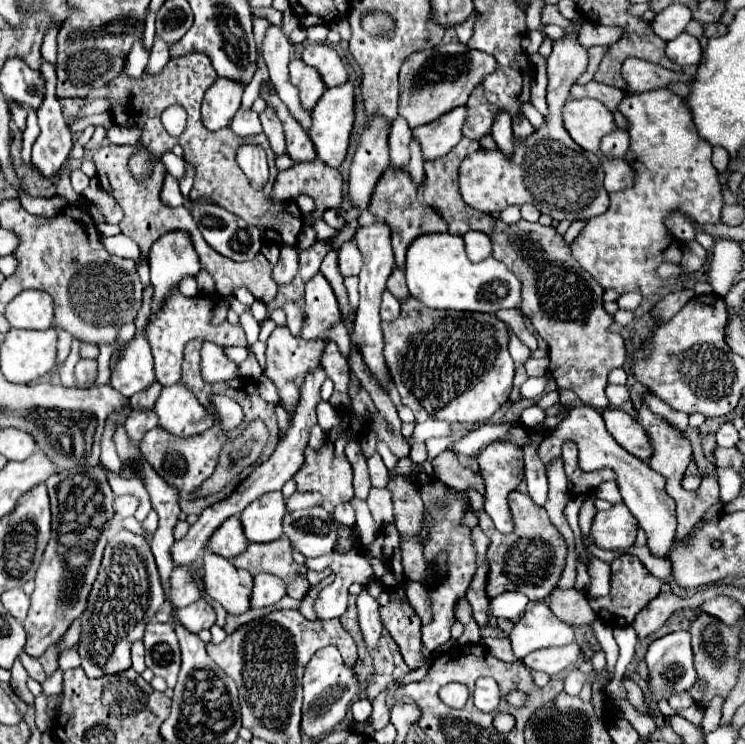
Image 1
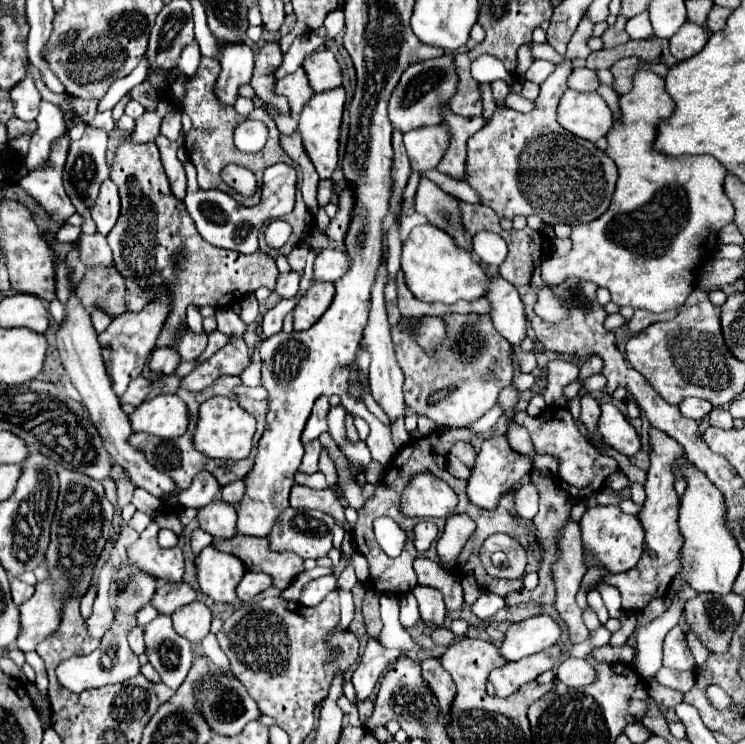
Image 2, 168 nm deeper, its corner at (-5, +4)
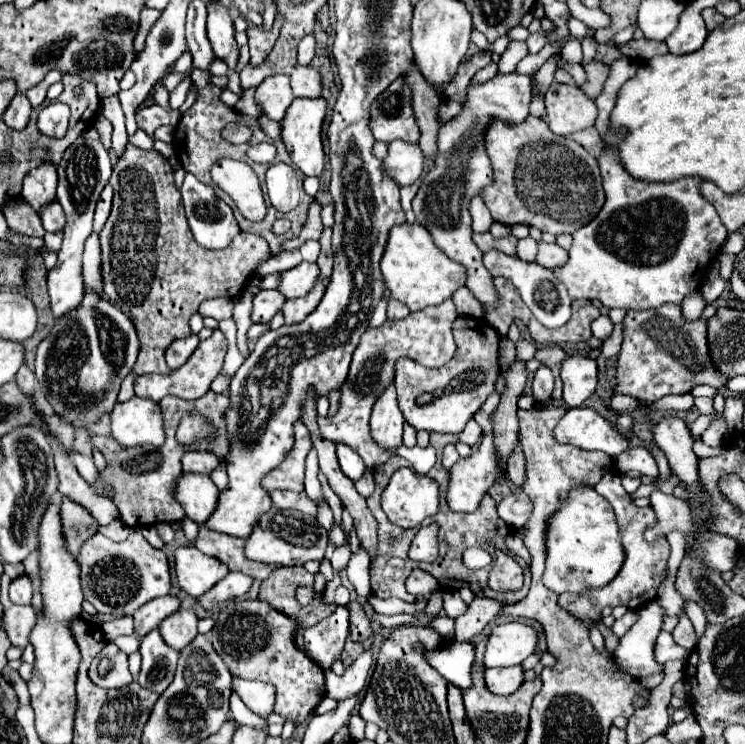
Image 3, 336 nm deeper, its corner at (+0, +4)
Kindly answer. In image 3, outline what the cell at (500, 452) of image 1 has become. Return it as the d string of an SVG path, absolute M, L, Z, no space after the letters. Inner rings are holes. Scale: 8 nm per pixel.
M491 393L491 397L483 403L483 407L474 415L474 419L483 427L483 439L481 447L477 453L473 453L467 459L459 459L451 469L449 469L449 485L447 485L447 505L453 511L473 511L481 503L481 497L489 491L489 487L495 483L495 479L501 475L501 469L497 465L497 453L493 449L493 425L491 425L491 415L493 409L497 407L499 393Z

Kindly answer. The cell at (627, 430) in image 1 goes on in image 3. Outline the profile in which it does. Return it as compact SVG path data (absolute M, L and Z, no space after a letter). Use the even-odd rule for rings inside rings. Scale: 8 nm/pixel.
M587 407L569 409L557 423L553 437L557 443L603 451L609 457L617 457L629 447L627 439L623 439L607 419Z

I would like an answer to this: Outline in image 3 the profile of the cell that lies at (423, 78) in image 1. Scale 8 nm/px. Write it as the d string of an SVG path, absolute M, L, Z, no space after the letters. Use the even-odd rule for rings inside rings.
M401 79L393 81L373 103L371 103L371 133L375 141L391 143L395 139L417 143L419 129L411 111L409 89Z

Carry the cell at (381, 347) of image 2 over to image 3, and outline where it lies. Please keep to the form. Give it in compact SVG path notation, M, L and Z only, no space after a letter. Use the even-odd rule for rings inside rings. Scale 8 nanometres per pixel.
M389 385L385 393L377 399L371 415L371 437L377 441L377 445L389 453L395 453L401 445L401 433L403 433L403 417L397 407L395 387Z

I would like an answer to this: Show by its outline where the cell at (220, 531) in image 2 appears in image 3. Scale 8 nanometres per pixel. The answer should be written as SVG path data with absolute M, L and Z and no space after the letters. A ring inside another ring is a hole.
M181 473L175 479L173 495L185 509L185 515L201 525L209 513L213 513L213 505L217 505L219 489L215 483L203 473Z

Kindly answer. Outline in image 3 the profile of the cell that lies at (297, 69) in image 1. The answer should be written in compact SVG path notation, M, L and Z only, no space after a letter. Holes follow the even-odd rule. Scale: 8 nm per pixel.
M289 75L267 77L255 89L255 103L261 107L263 115L267 115L273 121L281 121L291 101L293 93L289 89Z

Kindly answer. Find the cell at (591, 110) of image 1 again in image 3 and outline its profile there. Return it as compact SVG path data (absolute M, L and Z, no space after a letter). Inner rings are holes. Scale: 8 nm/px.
M551 83L543 101L547 109L547 125L555 135L571 135L595 125L595 101L585 97L577 85Z

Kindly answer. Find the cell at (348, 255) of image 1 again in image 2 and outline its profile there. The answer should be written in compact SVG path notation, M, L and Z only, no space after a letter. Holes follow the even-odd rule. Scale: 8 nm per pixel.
M324 249L314 263L314 281L338 281L350 269L350 255L346 249Z

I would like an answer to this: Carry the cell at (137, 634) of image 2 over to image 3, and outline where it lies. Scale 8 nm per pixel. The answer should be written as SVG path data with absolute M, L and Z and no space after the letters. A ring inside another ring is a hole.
M117 617L103 625L107 641L113 641L119 635L133 635L133 617Z

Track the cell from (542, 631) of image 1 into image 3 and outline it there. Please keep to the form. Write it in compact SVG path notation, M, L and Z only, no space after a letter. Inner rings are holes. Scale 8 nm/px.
M511 621L495 625L487 647L483 665L485 667L513 667L535 651L537 633L531 625Z

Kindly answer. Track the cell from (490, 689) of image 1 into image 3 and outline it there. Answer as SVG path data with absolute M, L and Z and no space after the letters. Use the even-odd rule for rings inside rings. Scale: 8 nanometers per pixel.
M505 667L505 669L485 669L487 689L495 695L509 695L519 689L523 683L523 667Z

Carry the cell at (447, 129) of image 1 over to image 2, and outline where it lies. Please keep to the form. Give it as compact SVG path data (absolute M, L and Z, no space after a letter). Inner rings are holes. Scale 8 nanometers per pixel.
M440 123L412 129L404 133L404 145L414 171L434 169L450 145L450 127Z

